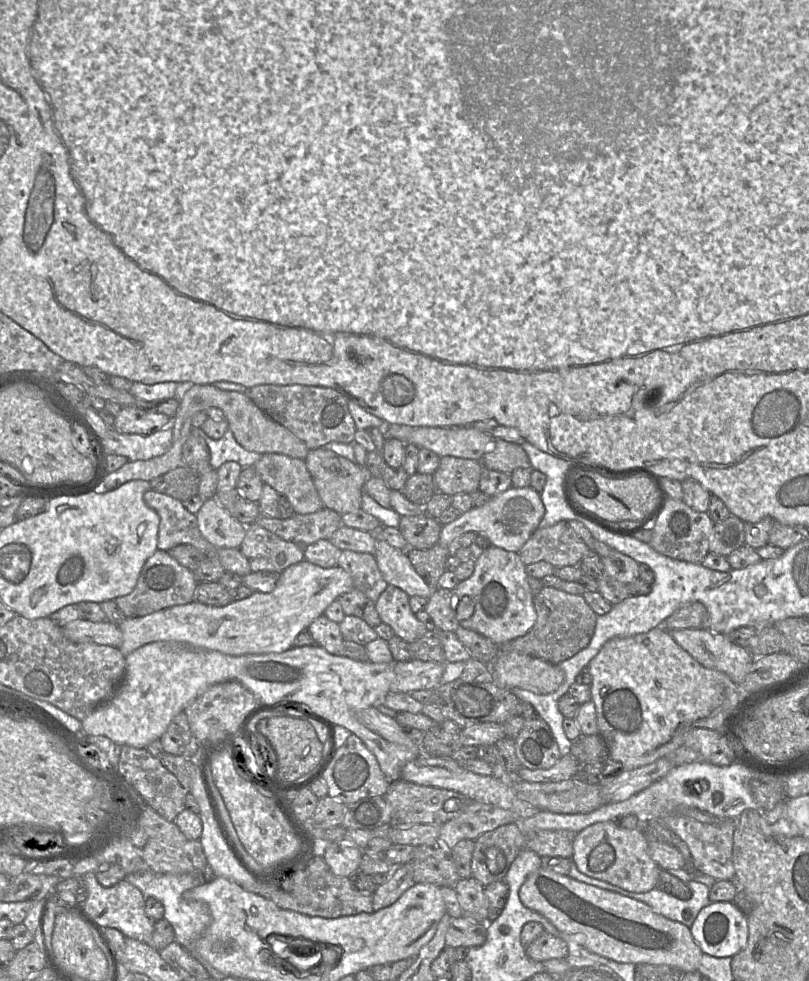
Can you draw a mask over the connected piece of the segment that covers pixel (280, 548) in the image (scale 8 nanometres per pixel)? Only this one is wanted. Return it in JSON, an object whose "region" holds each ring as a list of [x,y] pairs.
{"region":[[[252,523],[247,526],[239,549],[249,561],[251,572],[281,573],[289,566],[304,560],[304,547]]]}

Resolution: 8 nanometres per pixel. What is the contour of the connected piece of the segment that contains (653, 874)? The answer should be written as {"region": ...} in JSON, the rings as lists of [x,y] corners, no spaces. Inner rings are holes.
{"region":[[[614,821],[598,822],[576,834],[572,862],[581,873],[589,877],[629,892],[644,893],[656,887],[660,872],[659,866],[648,854],[648,843],[641,829],[620,827]]]}

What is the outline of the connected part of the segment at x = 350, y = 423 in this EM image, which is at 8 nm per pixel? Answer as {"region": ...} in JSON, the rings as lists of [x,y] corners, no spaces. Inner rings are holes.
{"region":[[[259,384],[245,389],[245,394],[269,417],[282,424],[312,450],[330,442],[355,443],[356,425],[348,408],[348,399],[330,387],[312,385]]]}

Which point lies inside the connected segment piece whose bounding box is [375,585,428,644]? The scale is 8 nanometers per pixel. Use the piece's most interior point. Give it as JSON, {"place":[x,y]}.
{"place":[393,607]}

